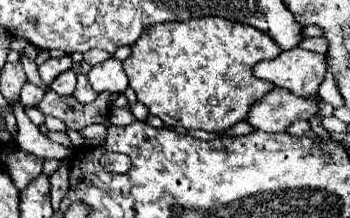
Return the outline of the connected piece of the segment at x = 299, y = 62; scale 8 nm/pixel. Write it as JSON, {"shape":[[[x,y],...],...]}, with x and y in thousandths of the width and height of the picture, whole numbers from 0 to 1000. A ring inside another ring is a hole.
{"shape":[[[831,225],[831,234],[809,234],[797,261],[774,271],[774,280],[746,280],[723,307],[729,353],[774,372],[791,399],[814,399],[826,417],[837,417],[843,436],[866,436],[883,454],[911,454],[911,528],[946,532],[951,528],[954,495],[926,463],[909,431],[911,390],[923,381],[923,353],[934,335],[934,271],[917,243],[894,243],[894,234],[871,234],[871,225]]]}

